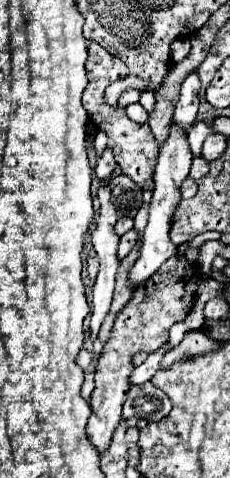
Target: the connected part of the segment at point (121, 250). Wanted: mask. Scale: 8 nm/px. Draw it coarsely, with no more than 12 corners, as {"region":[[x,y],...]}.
{"region":[[134,229],[120,237],[118,259],[120,261],[132,251],[136,241]]}

